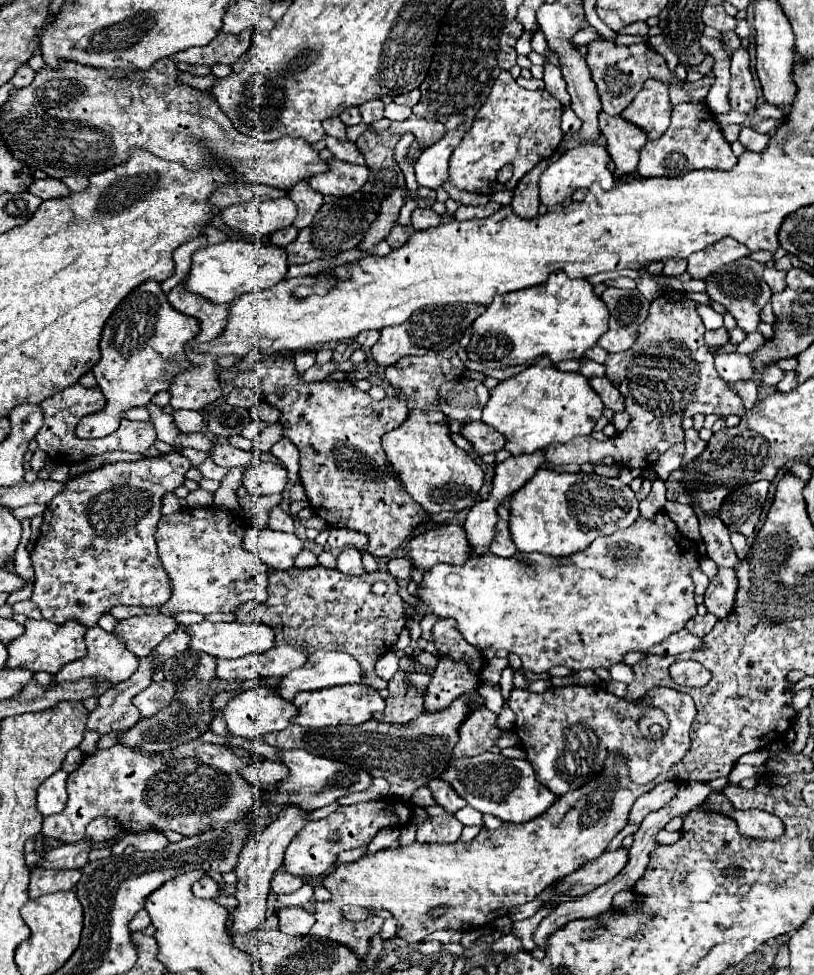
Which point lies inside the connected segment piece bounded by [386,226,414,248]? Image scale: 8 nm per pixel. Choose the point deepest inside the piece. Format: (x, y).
(395, 240)

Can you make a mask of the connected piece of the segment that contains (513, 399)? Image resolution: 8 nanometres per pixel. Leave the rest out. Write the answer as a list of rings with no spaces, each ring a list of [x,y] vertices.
[[[544,354],[512,378],[500,382],[484,408],[484,424],[496,428],[506,438],[506,450],[514,456],[544,450],[556,442],[568,442],[574,436],[590,434],[602,416],[604,404],[588,386],[588,378],[580,372],[560,372]]]

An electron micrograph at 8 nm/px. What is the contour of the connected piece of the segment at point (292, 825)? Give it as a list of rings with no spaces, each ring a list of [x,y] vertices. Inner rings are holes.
[[[284,806],[284,814],[280,814],[280,818],[276,818],[276,822],[272,822],[272,826],[268,826],[258,838],[254,838],[250,844],[246,844],[244,850],[240,852],[240,858],[238,858],[238,864],[234,870],[238,876],[238,880],[236,880],[238,906],[232,912],[232,924],[228,928],[230,938],[238,936],[238,934],[250,934],[252,930],[258,930],[262,926],[262,922],[266,920],[266,898],[270,892],[270,880],[282,866],[282,858],[284,858],[288,844],[298,834],[298,830],[302,830],[306,826],[306,822],[310,822],[308,810],[296,810],[296,806]]]

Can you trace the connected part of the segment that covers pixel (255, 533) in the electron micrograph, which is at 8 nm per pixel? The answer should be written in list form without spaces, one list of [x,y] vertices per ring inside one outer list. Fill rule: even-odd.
[[[248,528],[244,534],[244,548],[258,554],[270,568],[290,570],[294,568],[294,558],[304,550],[304,542],[298,534]]]

